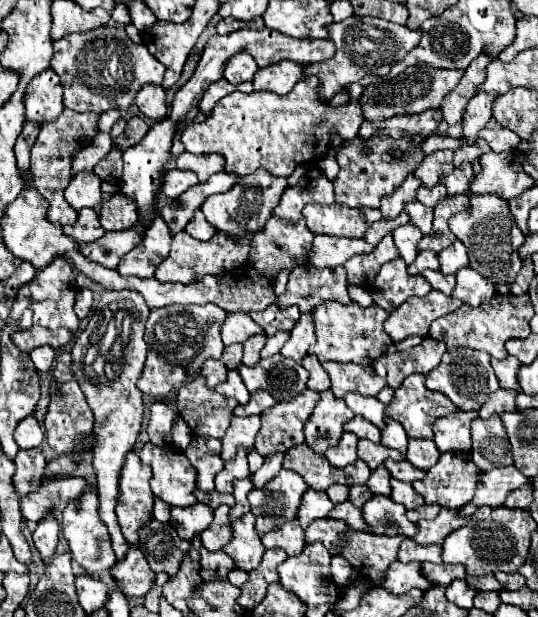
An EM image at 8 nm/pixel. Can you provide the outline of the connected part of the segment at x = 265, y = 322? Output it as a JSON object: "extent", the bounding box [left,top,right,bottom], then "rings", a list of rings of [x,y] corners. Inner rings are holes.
{"extent":[250,304,300,336],"rings":[[[272,304],[262,312],[252,312],[250,318],[264,330],[266,336],[274,336],[278,330],[292,330],[300,318],[300,310],[298,306],[278,308]]]}

